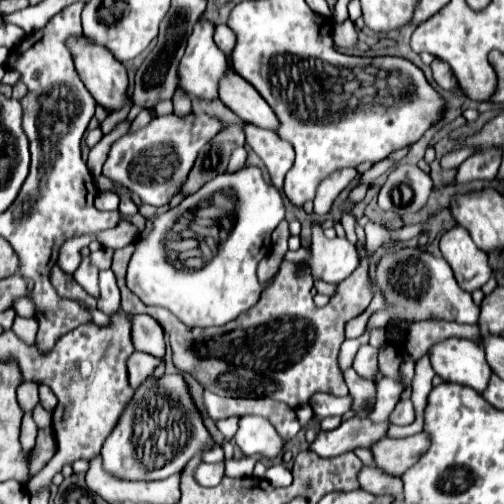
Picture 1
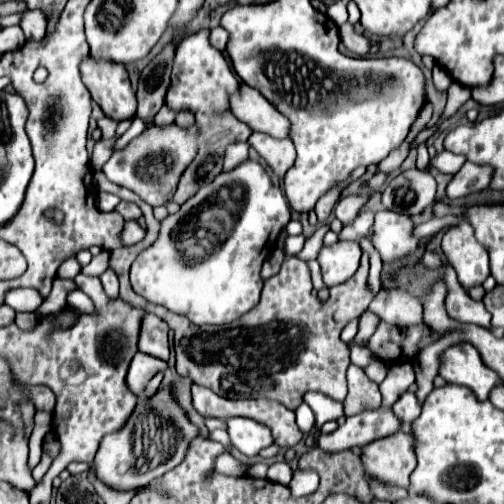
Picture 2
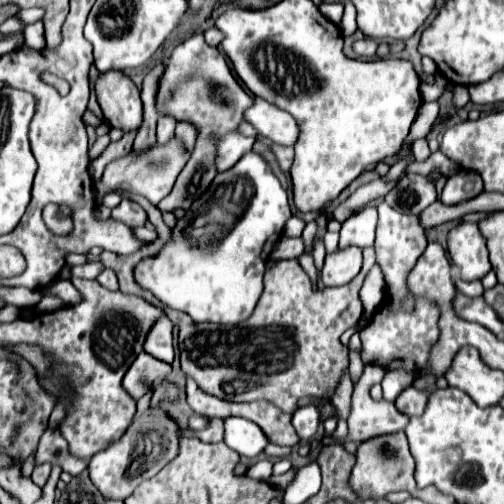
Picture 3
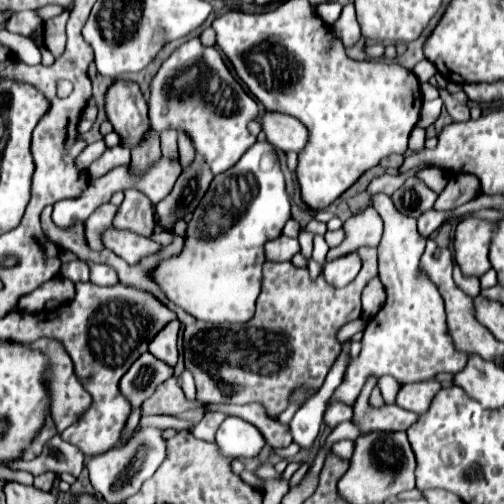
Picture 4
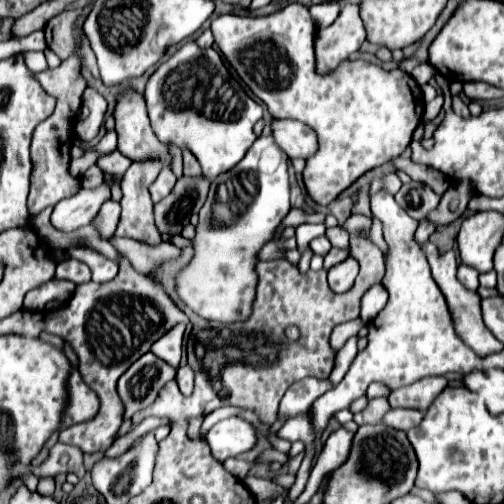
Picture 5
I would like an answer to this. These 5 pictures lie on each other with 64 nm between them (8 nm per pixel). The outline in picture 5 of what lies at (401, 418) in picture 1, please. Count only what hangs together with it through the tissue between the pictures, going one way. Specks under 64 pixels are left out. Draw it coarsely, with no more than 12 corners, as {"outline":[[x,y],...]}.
{"outline":[[430,376],[390,394],[392,408],[428,410],[446,388],[446,378]]}

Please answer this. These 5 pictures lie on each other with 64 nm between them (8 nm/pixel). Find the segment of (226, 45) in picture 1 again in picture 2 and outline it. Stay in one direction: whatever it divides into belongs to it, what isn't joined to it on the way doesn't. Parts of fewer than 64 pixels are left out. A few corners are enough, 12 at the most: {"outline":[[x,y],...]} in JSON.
{"outline":[[216,26],[210,42],[218,50],[226,50],[228,32]]}

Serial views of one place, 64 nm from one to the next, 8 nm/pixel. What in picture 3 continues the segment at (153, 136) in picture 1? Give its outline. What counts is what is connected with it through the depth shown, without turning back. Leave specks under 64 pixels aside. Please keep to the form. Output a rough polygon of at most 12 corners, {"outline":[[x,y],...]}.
{"outline":[[174,136],[112,160],[96,192],[122,188],[154,206],[190,158]]}

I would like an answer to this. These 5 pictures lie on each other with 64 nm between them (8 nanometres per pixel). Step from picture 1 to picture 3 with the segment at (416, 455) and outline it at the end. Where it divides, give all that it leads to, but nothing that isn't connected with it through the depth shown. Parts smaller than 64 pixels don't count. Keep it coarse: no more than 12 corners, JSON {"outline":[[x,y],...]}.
{"outline":[[404,432],[358,446],[360,498],[416,490]]}

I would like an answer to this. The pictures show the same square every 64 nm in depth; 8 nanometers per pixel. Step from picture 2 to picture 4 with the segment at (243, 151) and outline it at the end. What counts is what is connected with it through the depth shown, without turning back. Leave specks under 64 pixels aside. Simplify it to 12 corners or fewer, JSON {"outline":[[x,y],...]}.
{"outline":[[178,46],[150,82],[152,128],[186,132],[214,174],[260,110],[220,52]]}

